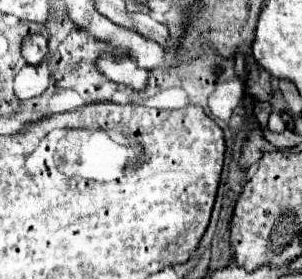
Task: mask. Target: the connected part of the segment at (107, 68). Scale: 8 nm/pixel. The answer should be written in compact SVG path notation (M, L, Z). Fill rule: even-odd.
M103 54L97 62L99 70L113 82L119 82L123 86L129 86L133 90L145 90L149 72L137 68L135 62L131 62L129 56L125 54Z

